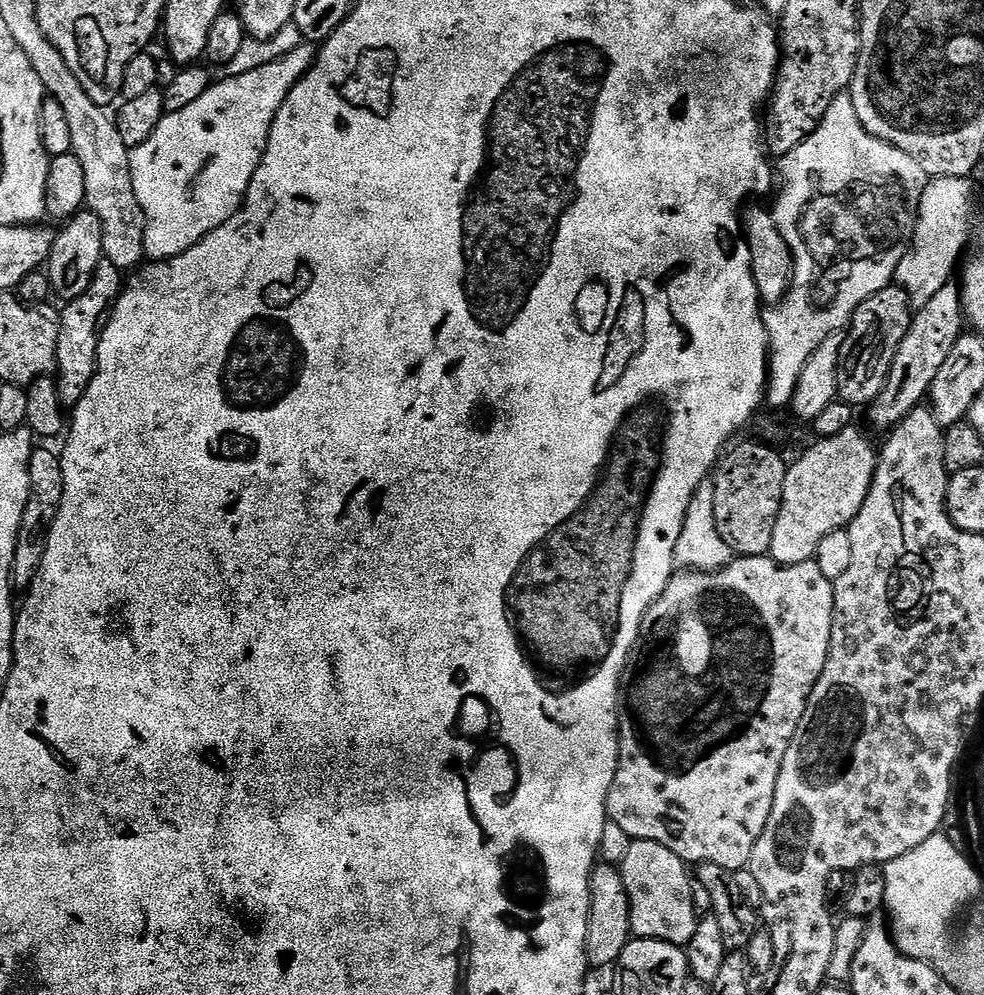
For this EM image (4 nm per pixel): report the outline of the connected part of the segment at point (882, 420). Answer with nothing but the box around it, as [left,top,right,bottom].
[867,282,965,430]

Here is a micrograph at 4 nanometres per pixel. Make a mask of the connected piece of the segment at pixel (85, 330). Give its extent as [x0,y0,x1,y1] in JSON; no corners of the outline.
[54,262,122,409]

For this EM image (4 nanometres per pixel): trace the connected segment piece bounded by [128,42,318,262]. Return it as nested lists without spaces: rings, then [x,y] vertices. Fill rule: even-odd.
[[[300,42],[297,48],[289,50],[285,56],[260,64],[249,72],[240,72],[220,85],[210,86],[190,106],[181,112],[161,115],[156,129],[149,134],[148,140],[133,147],[128,153],[130,170],[134,178],[134,194],[142,206],[146,218],[144,231],[144,254],[149,261],[170,260],[190,250],[206,234],[218,230],[218,226],[239,212],[244,205],[244,195],[258,170],[268,145],[268,135],[272,129],[278,110],[286,102],[290,90],[316,63],[318,48],[312,42]]]

